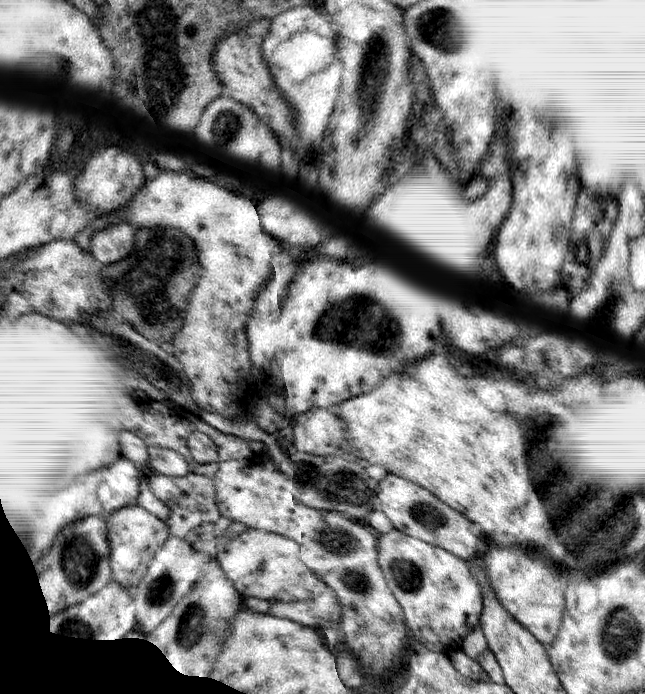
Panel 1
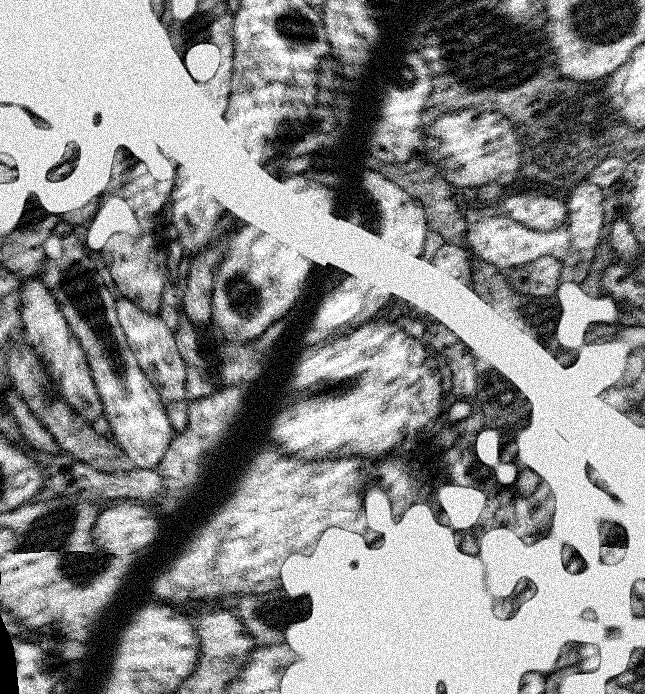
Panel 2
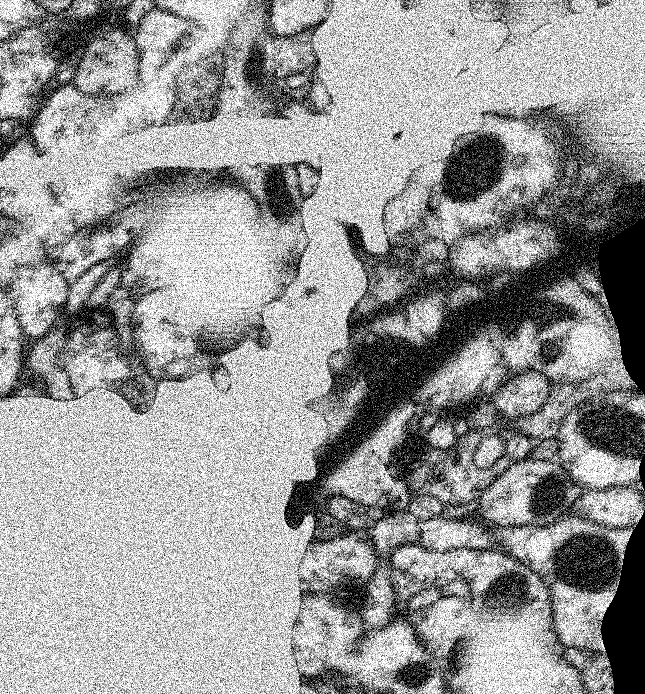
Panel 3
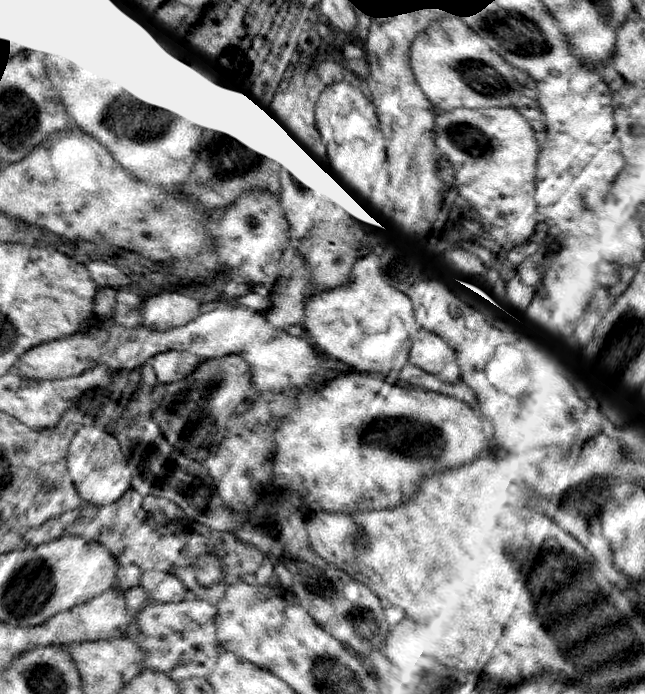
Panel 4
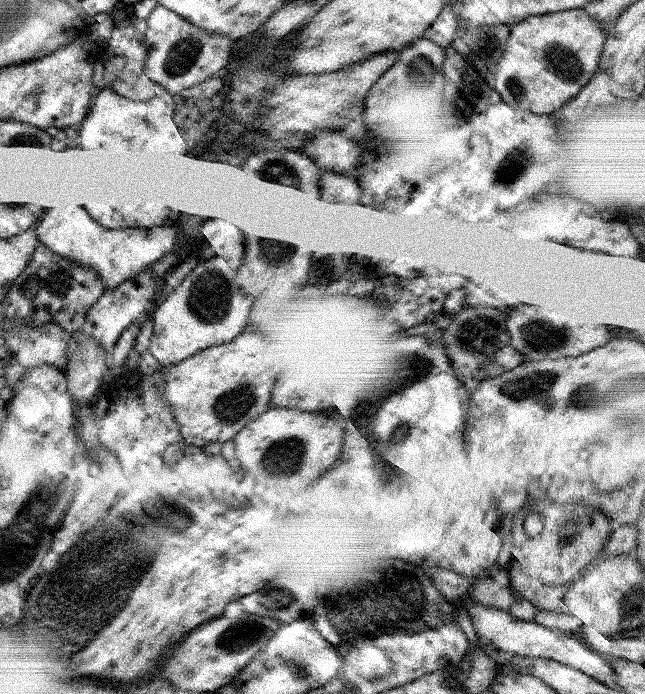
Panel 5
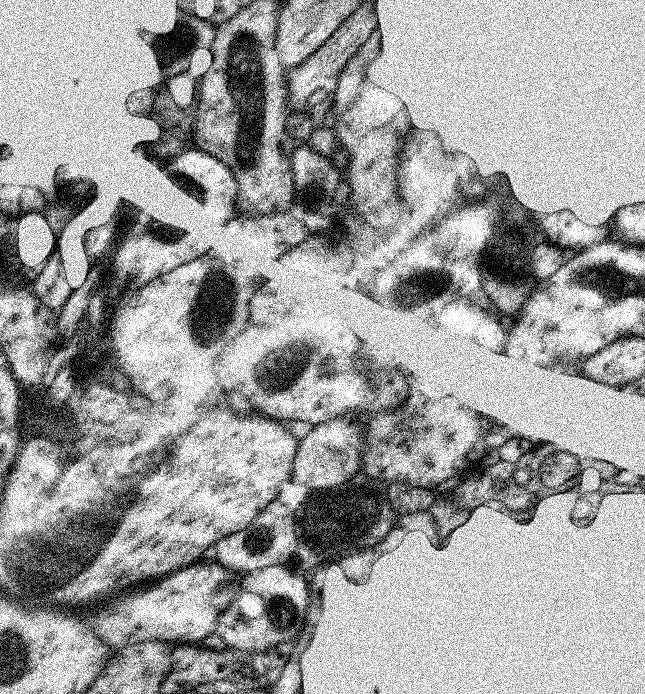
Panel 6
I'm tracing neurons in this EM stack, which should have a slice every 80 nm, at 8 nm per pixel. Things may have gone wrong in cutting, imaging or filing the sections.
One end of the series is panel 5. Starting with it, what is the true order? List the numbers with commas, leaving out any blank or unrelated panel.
5, 3, 6, 1, 4, 2

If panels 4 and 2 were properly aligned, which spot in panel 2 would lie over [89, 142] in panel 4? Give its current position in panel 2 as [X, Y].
[644, 41]

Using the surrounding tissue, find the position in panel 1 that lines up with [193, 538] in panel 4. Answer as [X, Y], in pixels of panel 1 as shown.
[182, 421]

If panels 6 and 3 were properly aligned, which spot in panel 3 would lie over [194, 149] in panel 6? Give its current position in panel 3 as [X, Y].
[228, 182]

